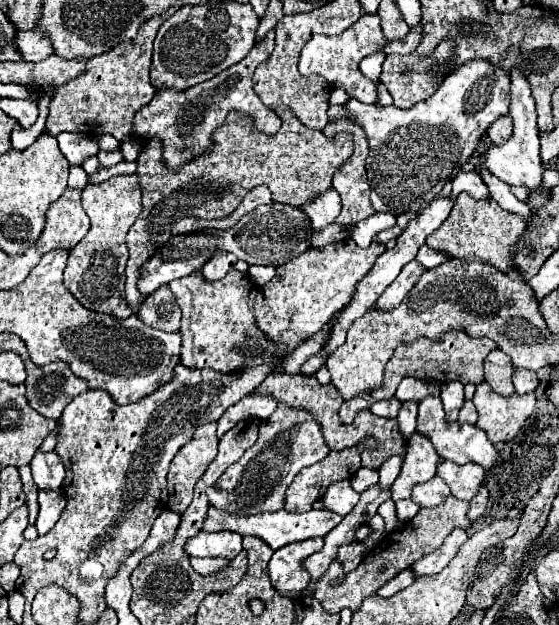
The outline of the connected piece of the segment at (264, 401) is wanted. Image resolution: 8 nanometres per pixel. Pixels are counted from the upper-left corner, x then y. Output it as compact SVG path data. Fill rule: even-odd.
M252 394L252 396L246 396L244 400L240 400L238 404L230 406L222 418L218 420L218 428L216 428L216 434L218 434L218 440L230 430L234 428L240 420L246 420L246 418L260 418L260 420L266 420L274 410L276 410L276 400L270 398L268 394Z

